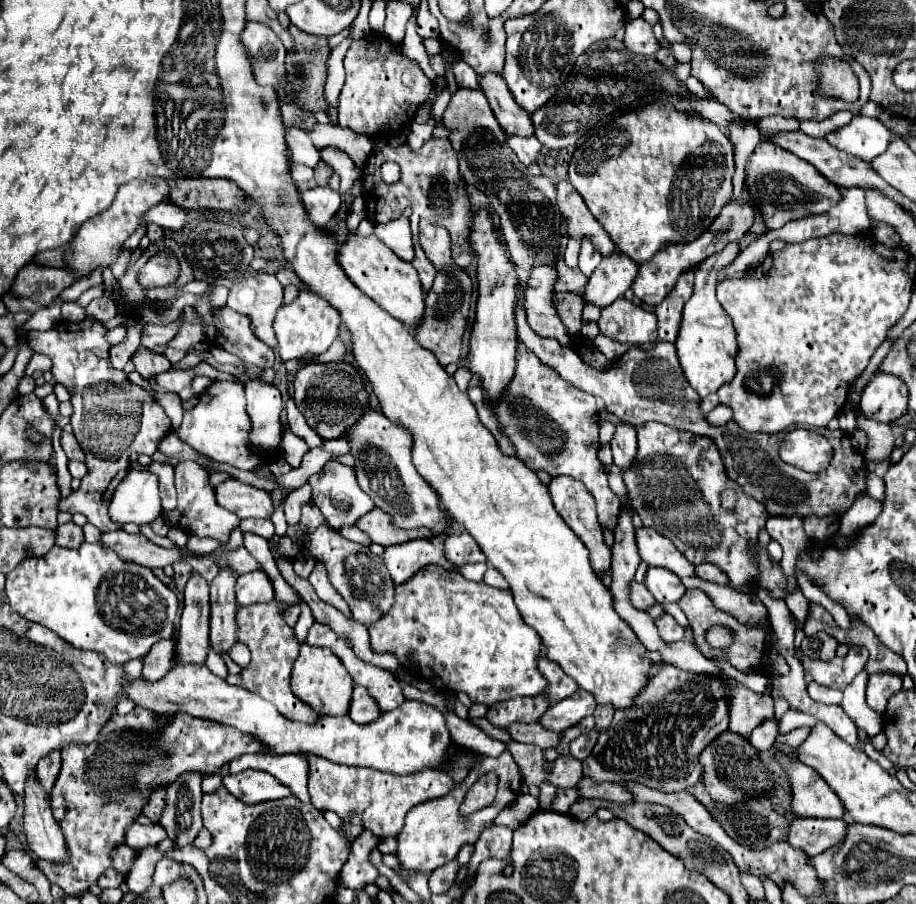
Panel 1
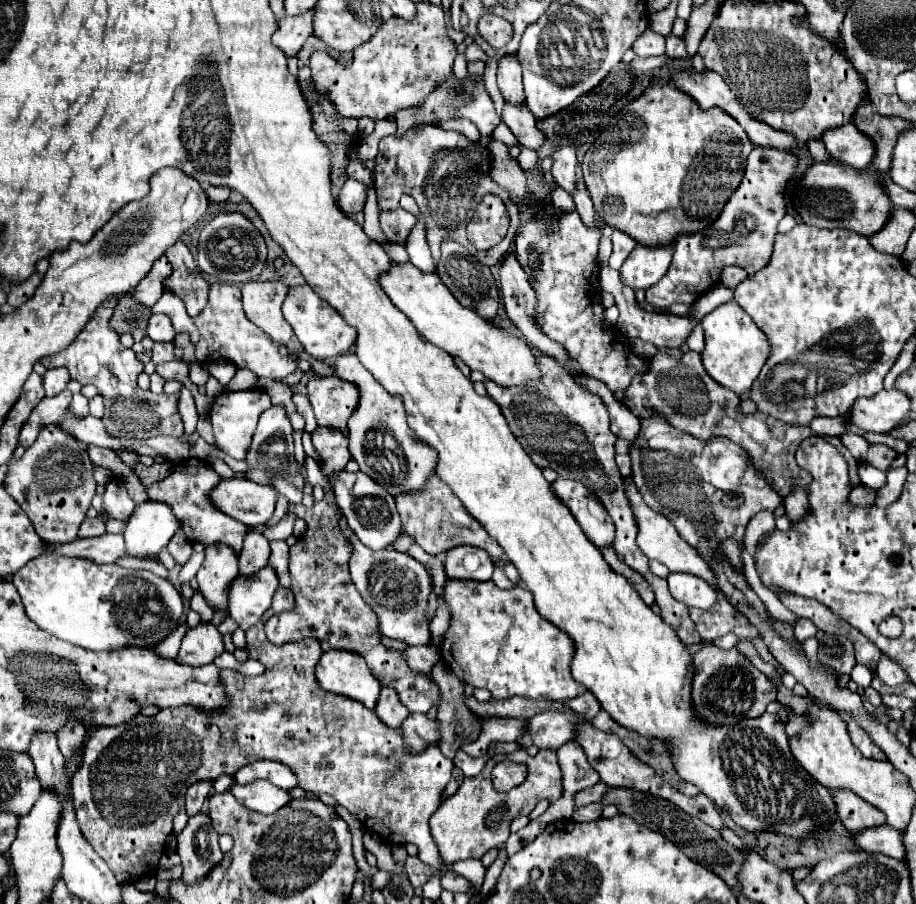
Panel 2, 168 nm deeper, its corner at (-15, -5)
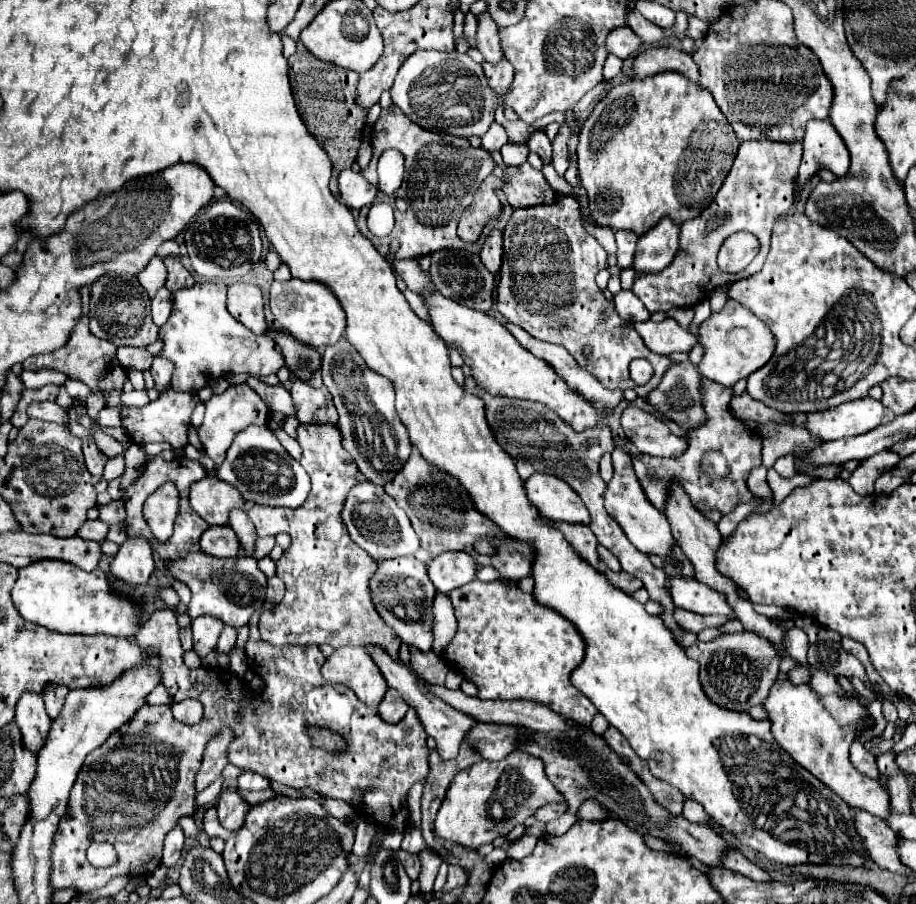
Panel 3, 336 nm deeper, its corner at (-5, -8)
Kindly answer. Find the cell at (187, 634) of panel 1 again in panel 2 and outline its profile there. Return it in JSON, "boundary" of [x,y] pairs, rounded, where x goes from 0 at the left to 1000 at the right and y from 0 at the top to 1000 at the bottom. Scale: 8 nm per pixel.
{"boundary":[[[249,603],[225,607],[225,618],[214,640],[218,656],[234,678],[249,678],[249,656],[258,640],[258,621],[260,614],[255,614]]]}

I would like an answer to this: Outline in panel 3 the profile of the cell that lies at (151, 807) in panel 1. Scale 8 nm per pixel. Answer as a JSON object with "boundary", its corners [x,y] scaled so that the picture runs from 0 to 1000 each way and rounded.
{"boundary":[[[245,805],[234,816],[229,816],[223,830],[221,850],[216,852],[216,858],[214,858],[216,874],[223,874],[242,856],[245,847],[249,845],[249,825],[253,823],[253,819],[255,819],[255,810],[251,805]]]}

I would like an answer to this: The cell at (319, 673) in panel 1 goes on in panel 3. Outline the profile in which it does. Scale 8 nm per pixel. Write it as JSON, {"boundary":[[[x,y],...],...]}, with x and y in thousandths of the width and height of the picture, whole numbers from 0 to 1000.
{"boundary":[[[395,715],[369,717],[360,728],[356,728],[352,746],[365,757],[380,759],[397,779],[408,783],[417,777],[424,763],[417,743]]]}

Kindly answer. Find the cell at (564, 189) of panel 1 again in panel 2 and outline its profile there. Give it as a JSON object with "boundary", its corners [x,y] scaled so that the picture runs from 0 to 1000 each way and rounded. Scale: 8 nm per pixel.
{"boundary":[[[614,160],[605,167],[605,183],[603,183],[603,196],[609,207],[614,207],[618,213],[627,213],[631,209],[629,202],[629,163]]]}

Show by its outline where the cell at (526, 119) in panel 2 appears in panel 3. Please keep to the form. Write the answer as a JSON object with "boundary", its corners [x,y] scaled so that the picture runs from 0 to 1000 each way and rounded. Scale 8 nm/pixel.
{"boundary":[[[548,64],[546,69],[541,71],[535,71],[535,69],[526,69],[526,75],[528,75],[528,82],[531,86],[535,88],[535,95],[541,100],[541,102],[552,102],[552,97],[557,95],[557,84],[561,84],[561,75],[559,71]]]}

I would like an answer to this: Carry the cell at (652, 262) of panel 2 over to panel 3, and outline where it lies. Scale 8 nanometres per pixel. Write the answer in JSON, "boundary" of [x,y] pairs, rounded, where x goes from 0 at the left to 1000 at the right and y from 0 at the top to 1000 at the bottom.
{"boundary":[[[729,239],[723,241],[716,252],[710,252],[705,261],[699,261],[692,285],[694,301],[721,301],[738,283],[742,272],[742,248],[736,248]]]}

